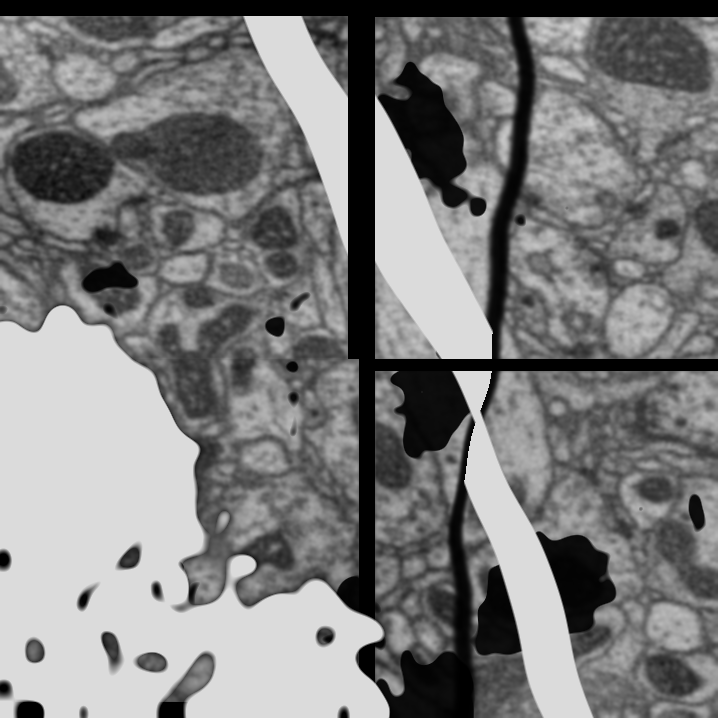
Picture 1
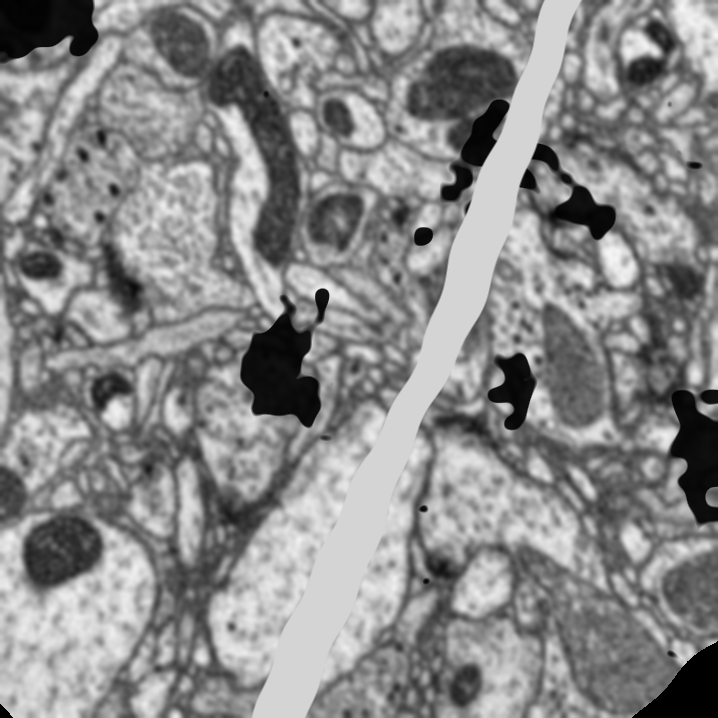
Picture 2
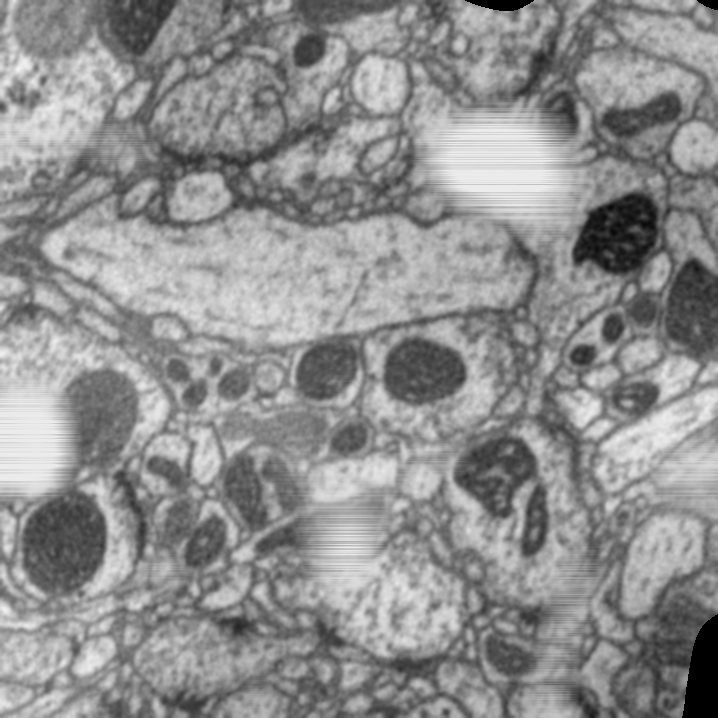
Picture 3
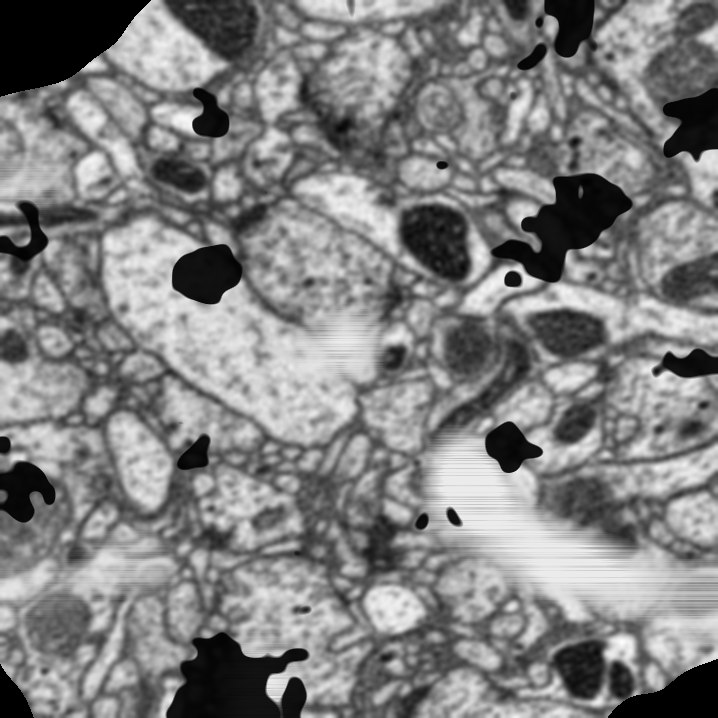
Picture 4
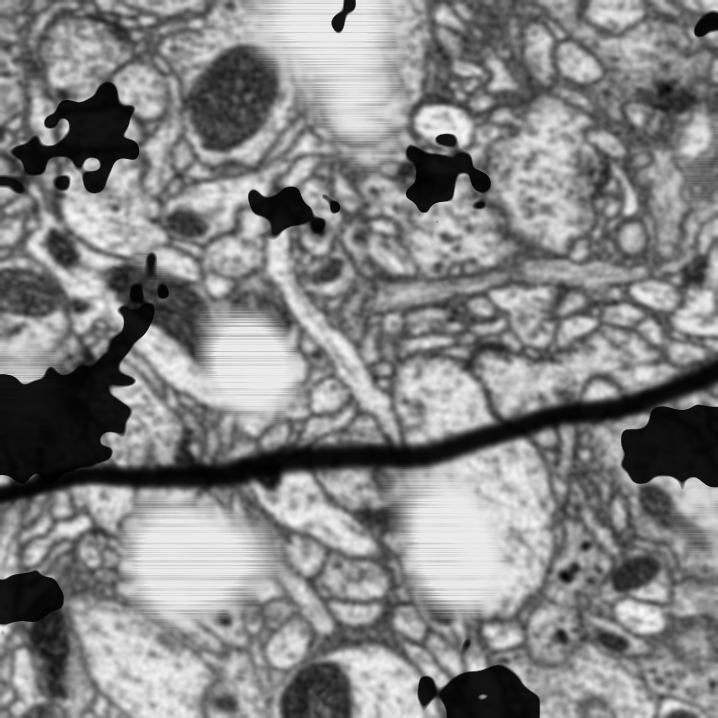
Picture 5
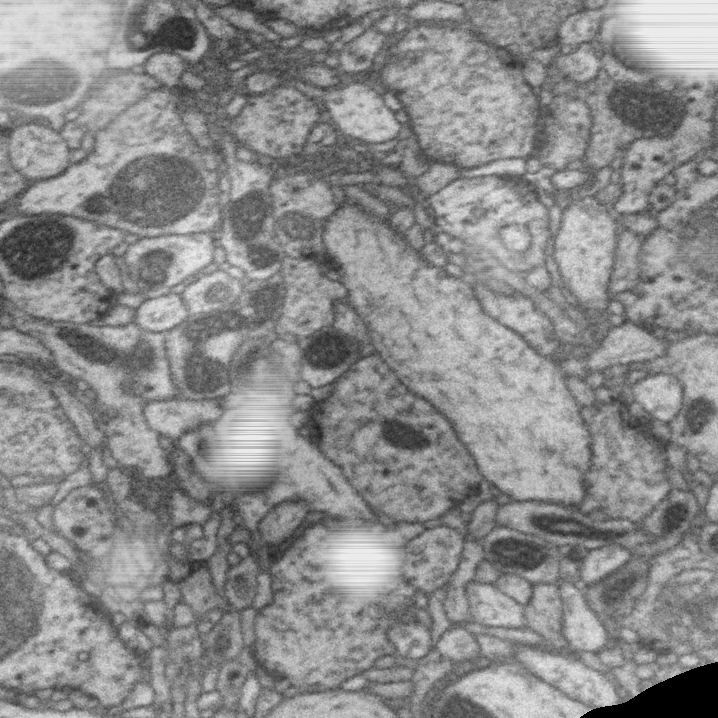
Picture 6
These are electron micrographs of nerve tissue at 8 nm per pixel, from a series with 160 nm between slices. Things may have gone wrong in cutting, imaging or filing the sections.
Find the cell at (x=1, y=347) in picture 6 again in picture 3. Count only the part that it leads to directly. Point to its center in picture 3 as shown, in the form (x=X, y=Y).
(x=94, y=654)

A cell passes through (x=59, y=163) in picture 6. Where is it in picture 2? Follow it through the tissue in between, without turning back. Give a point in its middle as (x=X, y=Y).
(x=398, y=17)

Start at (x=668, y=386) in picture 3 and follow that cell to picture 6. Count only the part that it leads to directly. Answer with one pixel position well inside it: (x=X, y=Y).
(x=584, y=629)

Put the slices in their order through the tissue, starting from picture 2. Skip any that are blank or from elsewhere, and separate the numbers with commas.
2, 5, 4, 6, 1, 3

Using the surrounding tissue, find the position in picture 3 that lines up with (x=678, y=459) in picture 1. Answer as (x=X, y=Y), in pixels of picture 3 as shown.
(x=541, y=95)

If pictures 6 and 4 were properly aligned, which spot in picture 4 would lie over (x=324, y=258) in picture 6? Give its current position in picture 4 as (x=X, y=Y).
(x=406, y=455)

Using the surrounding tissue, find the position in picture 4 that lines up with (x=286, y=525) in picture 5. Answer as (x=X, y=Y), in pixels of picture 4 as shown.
(x=332, y=161)

